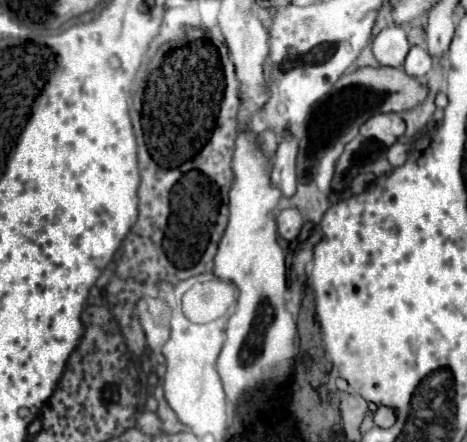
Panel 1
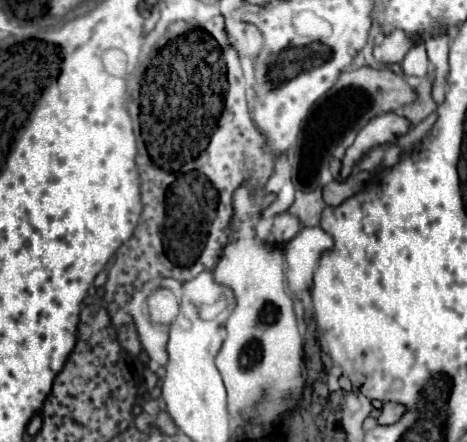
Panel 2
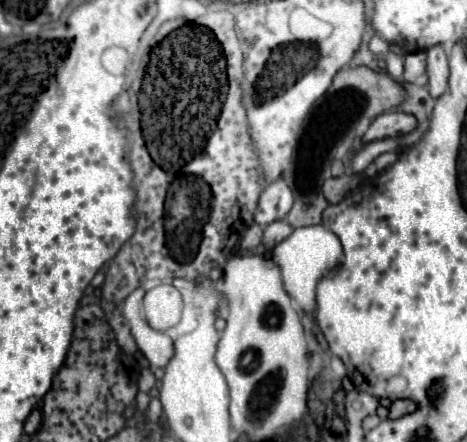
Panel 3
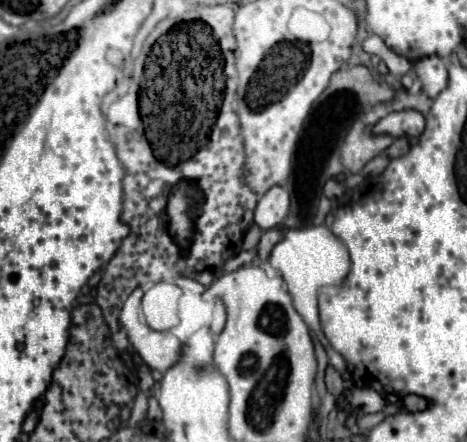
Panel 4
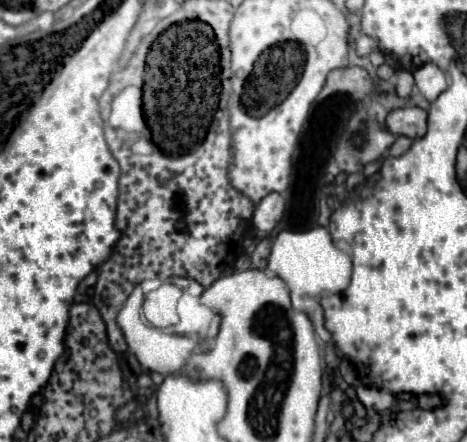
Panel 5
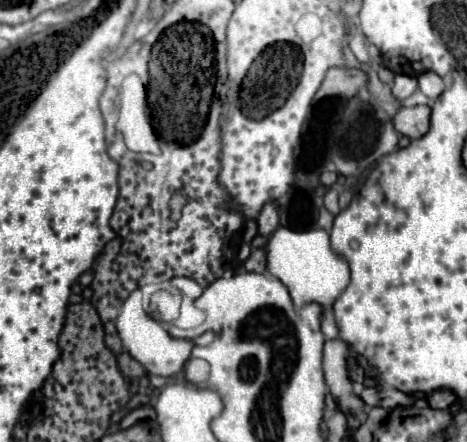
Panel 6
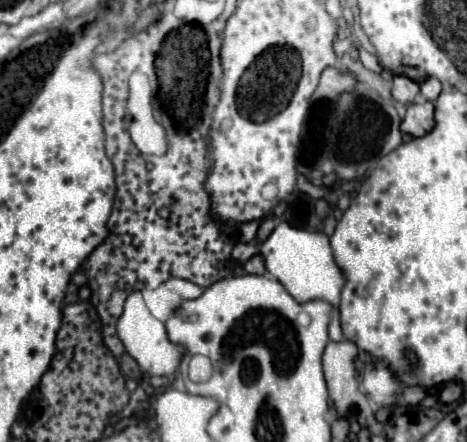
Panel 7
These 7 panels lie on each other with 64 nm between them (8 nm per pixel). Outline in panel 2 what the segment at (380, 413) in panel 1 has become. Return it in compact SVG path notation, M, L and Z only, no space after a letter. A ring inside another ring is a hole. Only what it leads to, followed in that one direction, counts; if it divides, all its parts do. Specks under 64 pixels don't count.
M388 402L388 404L384 404L384 408L382 408L382 414L380 414L380 418L378 418L378 424L394 424L396 420L402 418L404 412L406 412L406 406L404 406L404 404Z

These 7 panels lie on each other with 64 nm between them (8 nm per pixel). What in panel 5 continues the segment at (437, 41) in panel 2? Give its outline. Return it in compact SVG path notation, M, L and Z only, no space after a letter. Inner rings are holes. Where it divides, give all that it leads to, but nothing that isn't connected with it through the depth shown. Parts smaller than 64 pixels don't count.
M424 64L422 68L418 68L414 72L414 78L418 90L428 102L434 102L446 88L446 74L440 72L440 68L436 68L434 64Z

